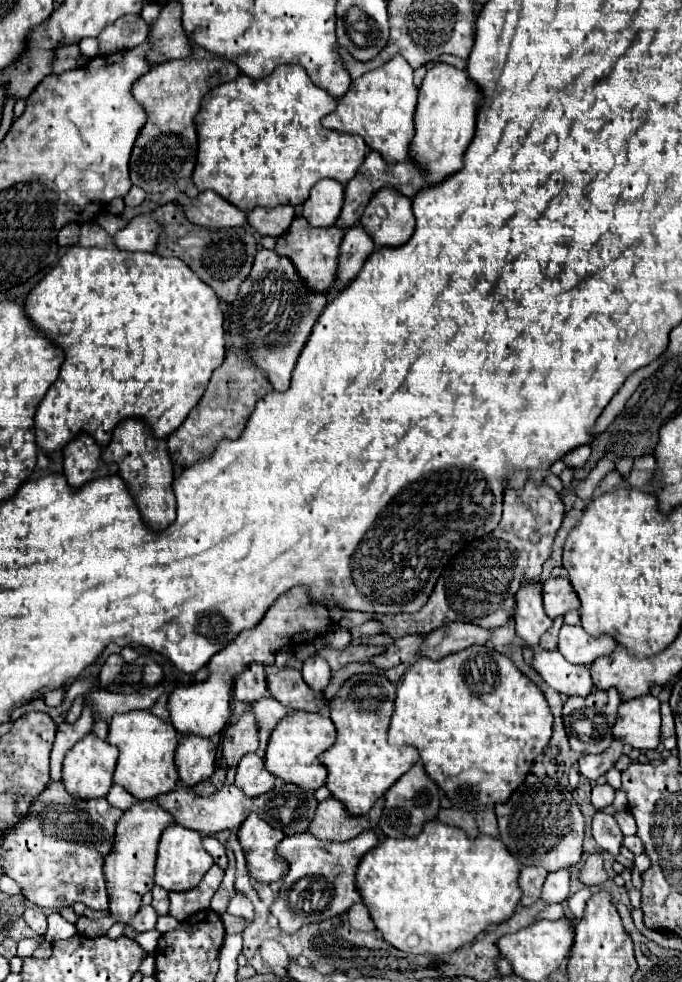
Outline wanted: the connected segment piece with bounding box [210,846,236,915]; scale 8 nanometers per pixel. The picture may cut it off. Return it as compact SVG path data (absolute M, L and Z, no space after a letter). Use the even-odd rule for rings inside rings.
M225 846L226 854L229 859L228 869L225 871L223 881L212 897L210 909L223 915L226 913L226 906L232 896L235 894L235 857L233 852Z

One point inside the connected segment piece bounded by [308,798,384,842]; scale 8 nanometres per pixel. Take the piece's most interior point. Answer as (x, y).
(332, 822)

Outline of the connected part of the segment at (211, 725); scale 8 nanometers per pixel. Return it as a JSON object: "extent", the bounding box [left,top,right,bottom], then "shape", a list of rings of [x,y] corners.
{"extent":[168,586,332,736],"shape":[[[302,586],[292,588],[290,592],[282,594],[278,602],[268,610],[262,622],[252,630],[242,630],[234,642],[230,642],[222,652],[218,652],[208,662],[208,678],[198,684],[180,686],[168,698],[168,712],[172,726],[182,734],[196,734],[196,736],[216,736],[224,730],[230,718],[230,698],[232,698],[232,680],[238,676],[248,664],[258,662],[262,666],[274,666],[276,652],[292,646],[296,640],[298,644],[312,642],[316,636],[324,634],[330,628],[332,620],[324,606],[312,606],[308,600],[308,590]]]}

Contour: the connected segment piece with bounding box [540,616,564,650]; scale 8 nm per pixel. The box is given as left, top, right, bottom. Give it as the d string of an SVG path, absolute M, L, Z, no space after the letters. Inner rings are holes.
M558 616L558 618L554 620L552 628L546 630L546 632L542 634L542 638L540 638L540 646L542 646L544 650L556 650L556 648L558 648L558 630L560 630L562 624L564 624L564 620Z

